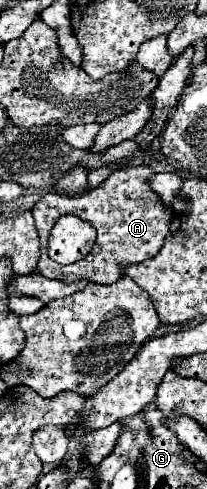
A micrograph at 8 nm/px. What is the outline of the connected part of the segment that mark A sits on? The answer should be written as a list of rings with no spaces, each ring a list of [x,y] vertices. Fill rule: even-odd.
[[[130,165],[116,169],[100,187],[80,195],[80,197],[64,197],[64,195],[54,195],[48,193],[42,199],[36,201],[32,215],[36,221],[36,231],[40,237],[40,259],[36,269],[54,279],[62,279],[66,283],[78,281],[78,279],[90,279],[92,283],[116,283],[122,277],[122,269],[132,265],[132,263],[142,263],[150,257],[154,257],[162,243],[164,237],[170,233],[170,221],[172,221],[172,211],[168,205],[162,203],[156,191],[150,187],[150,179],[154,177],[154,171],[150,165]],[[64,213],[72,213],[88,223],[94,225],[98,231],[98,237],[92,245],[92,251],[86,255],[86,259],[74,263],[72,267],[58,265],[52,267],[52,259],[46,253],[46,243],[48,243],[48,233],[50,227],[56,223],[56,219]]]

